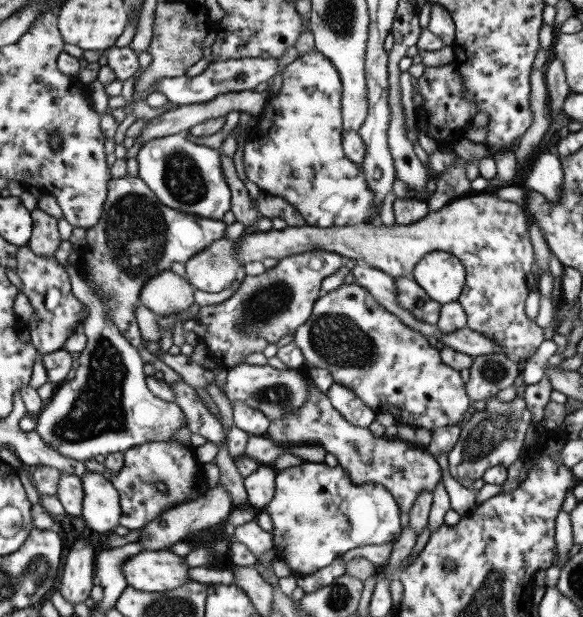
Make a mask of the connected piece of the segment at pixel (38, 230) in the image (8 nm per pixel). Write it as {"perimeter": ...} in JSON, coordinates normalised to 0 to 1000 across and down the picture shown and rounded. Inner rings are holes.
{"perimeter":[[[63,334],[51,344],[51,352],[57,363],[46,399],[60,413],[87,417],[103,394],[96,355]]]}

